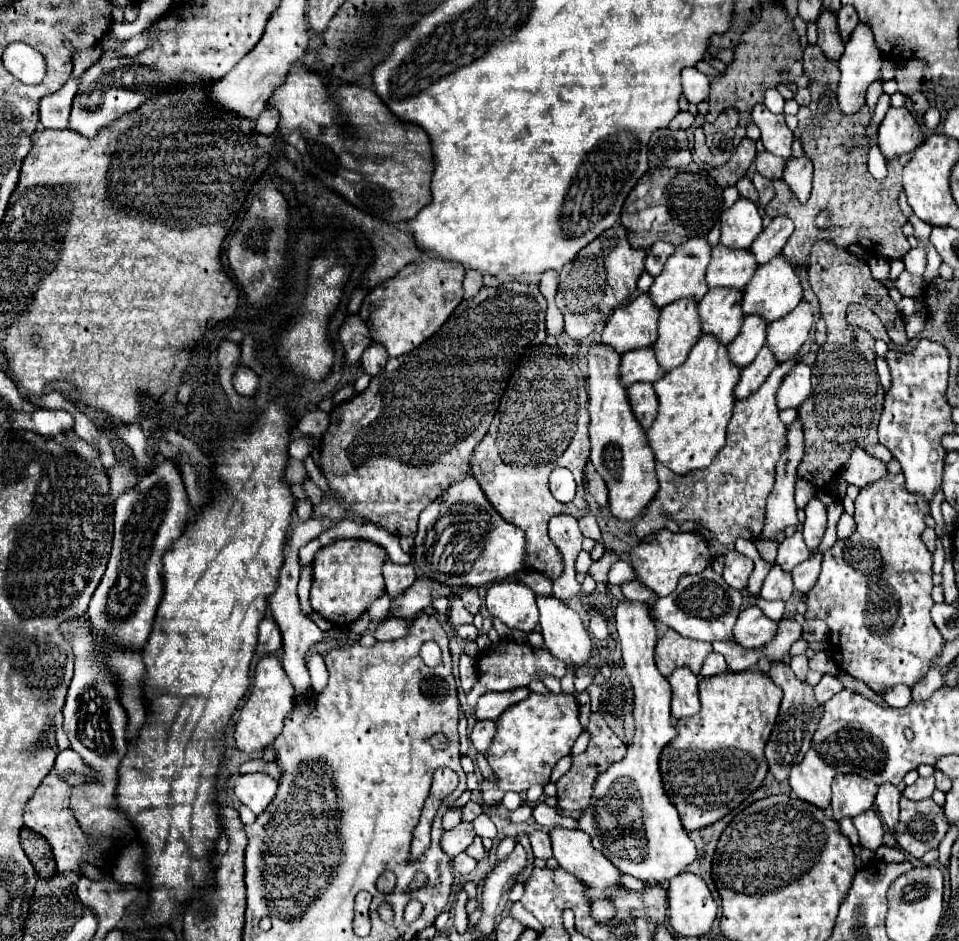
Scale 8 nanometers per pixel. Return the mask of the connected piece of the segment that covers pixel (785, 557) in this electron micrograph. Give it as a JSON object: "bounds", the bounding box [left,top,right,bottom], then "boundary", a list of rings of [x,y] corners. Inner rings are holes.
{"bounds":[776,532,810,572],"boundary":[[[794,532],[792,536],[786,536],[784,542],[780,542],[776,564],[782,566],[782,570],[792,572],[792,568],[798,566],[800,562],[804,562],[808,556],[810,556],[810,550],[806,548],[802,534]]]}

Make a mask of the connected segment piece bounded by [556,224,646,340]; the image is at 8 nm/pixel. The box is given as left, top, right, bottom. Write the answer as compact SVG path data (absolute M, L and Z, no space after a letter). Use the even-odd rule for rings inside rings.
M622 224L612 226L602 232L594 242L578 252L578 256L568 262L558 276L556 306L564 316L564 334L572 340L584 340L594 332L596 324L608 318L624 300L636 290L636 282L644 272L646 250L634 250L628 244L628 232Z

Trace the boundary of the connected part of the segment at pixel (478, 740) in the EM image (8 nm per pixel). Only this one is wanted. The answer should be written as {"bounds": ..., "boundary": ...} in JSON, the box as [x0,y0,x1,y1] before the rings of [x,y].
{"bounds":[470,720,496,754],"boundary":[[[478,720],[470,734],[470,740],[480,754],[486,754],[486,750],[490,748],[490,742],[494,740],[494,734],[496,734],[496,722]]]}

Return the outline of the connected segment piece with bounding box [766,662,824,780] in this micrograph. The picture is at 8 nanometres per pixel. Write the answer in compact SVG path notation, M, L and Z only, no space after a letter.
M774 662L768 676L774 680L776 686L782 688L784 698L782 698L782 704L780 704L780 714L778 714L776 726L774 726L772 736L766 744L766 758L768 758L770 772L774 774L774 778L776 780L786 780L788 774L790 774L790 768L794 764L798 764L804 758L804 754L808 752L812 736L814 736L814 732L820 724L820 718L822 718L824 710L822 710L822 704L816 702L814 688L808 682L800 682L794 676L794 672L790 670L790 666L786 666L784 662Z

